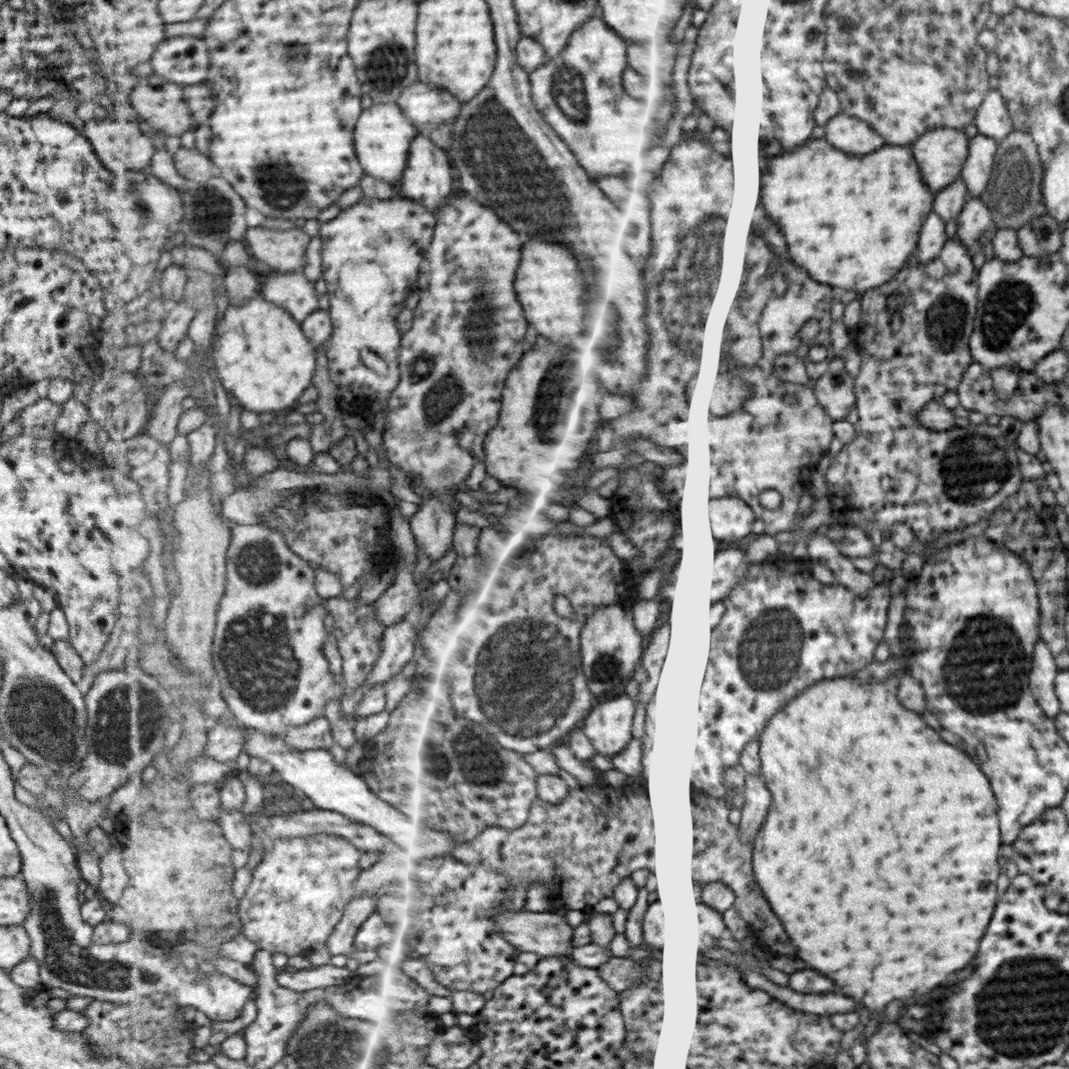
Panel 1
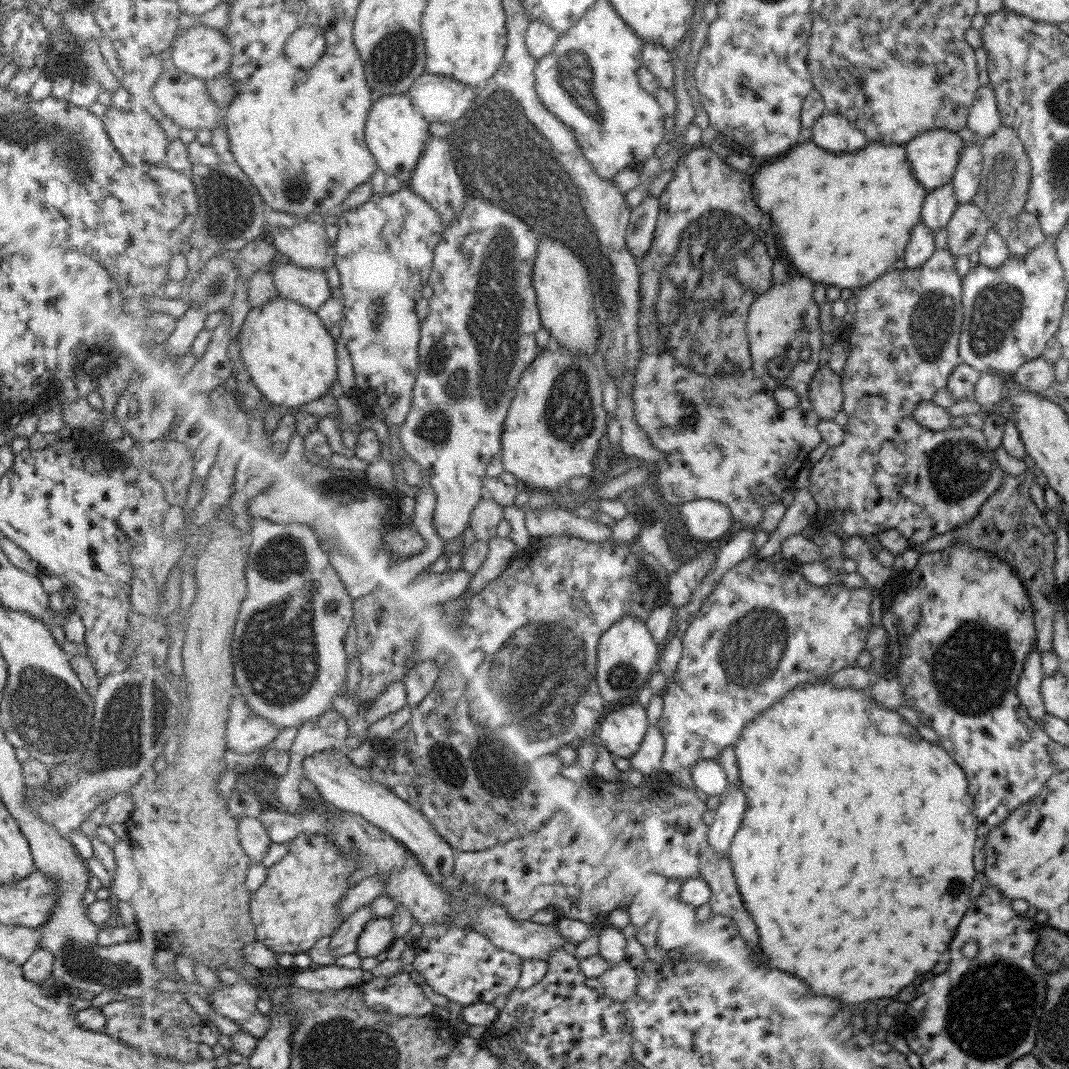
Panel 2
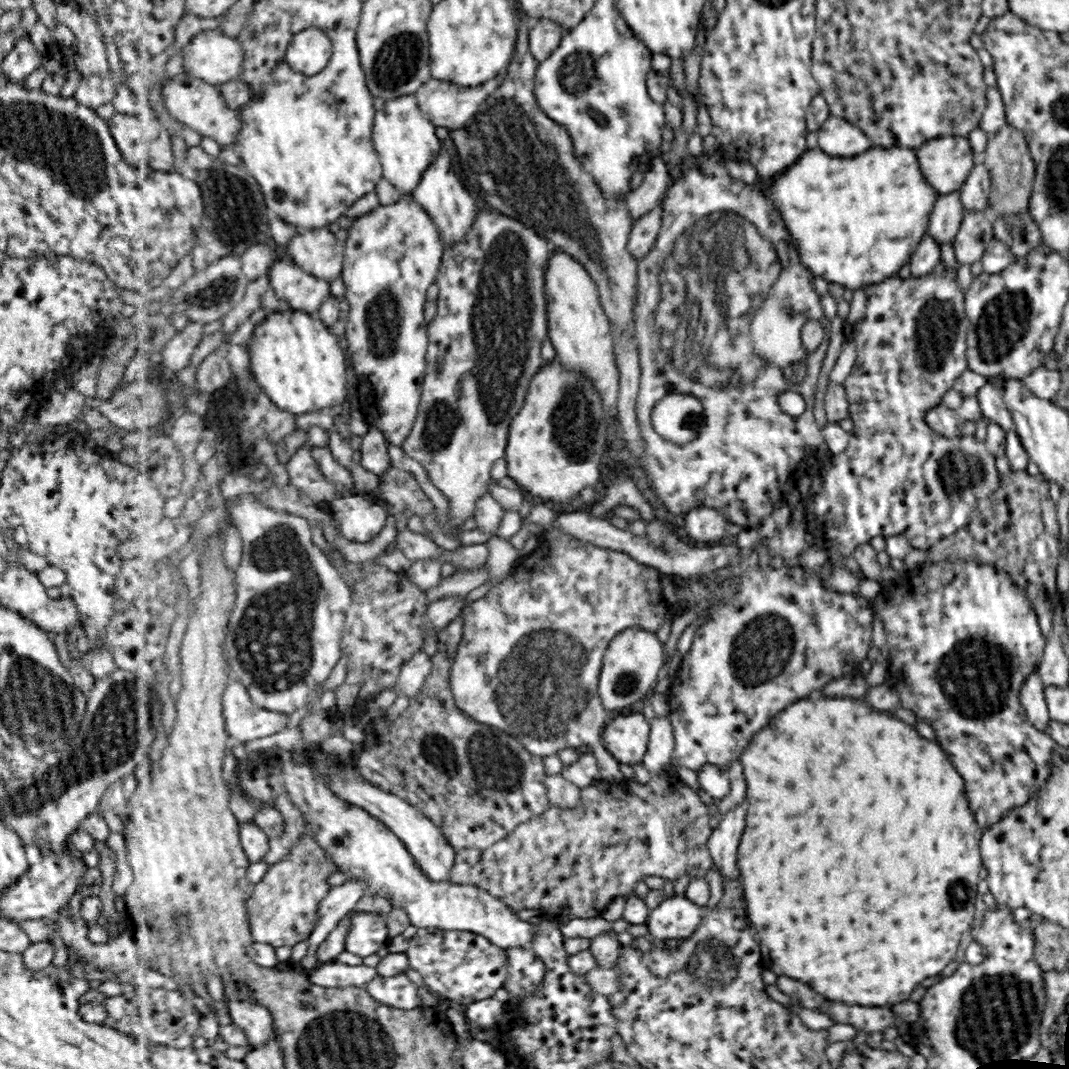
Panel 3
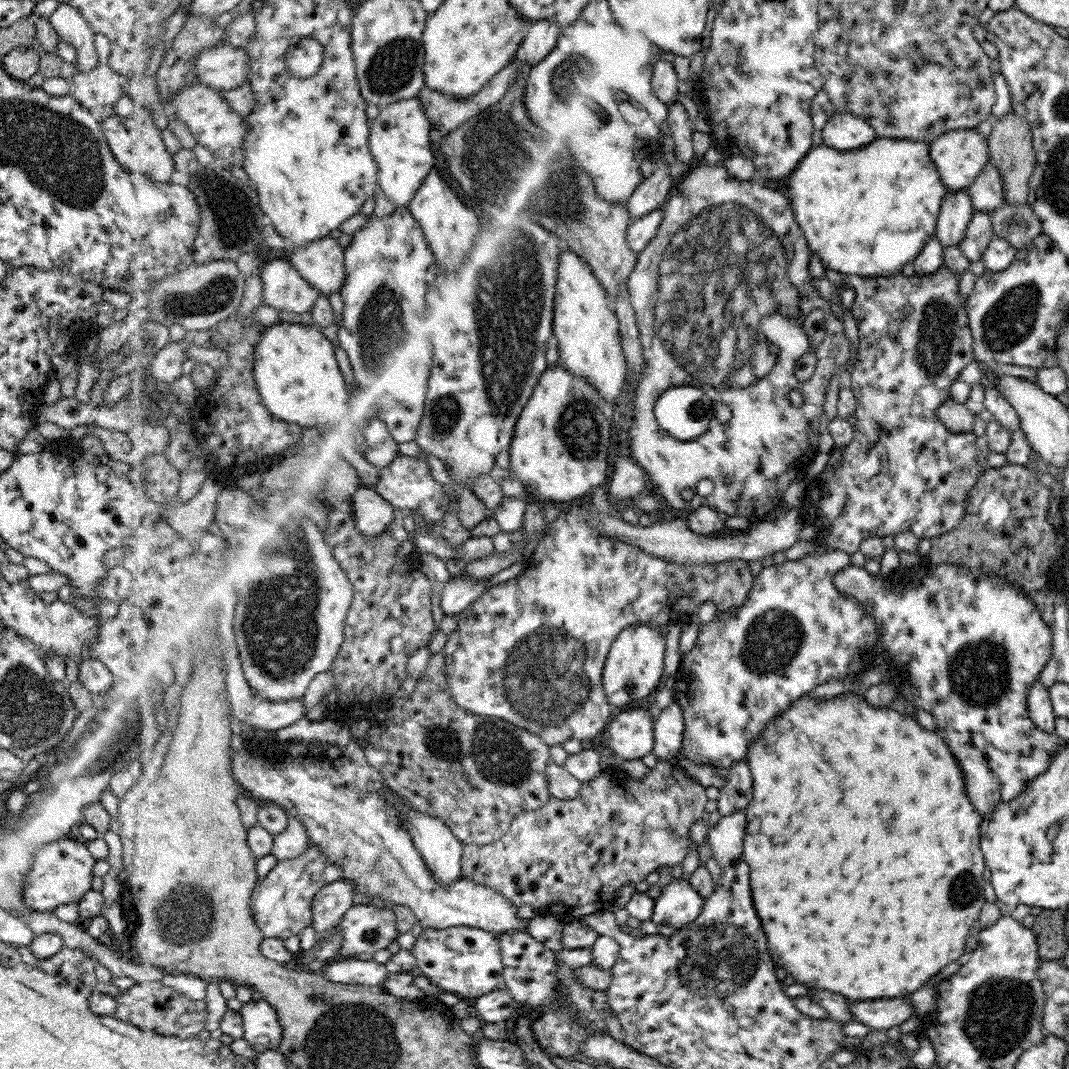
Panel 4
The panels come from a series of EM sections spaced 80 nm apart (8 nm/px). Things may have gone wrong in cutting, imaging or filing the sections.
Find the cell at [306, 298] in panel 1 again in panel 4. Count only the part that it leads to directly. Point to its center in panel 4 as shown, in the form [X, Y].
[285, 290]

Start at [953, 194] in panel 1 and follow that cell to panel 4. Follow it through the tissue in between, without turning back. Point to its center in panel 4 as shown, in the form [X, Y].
[957, 211]

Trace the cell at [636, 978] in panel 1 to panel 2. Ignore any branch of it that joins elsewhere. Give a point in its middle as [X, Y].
[620, 982]

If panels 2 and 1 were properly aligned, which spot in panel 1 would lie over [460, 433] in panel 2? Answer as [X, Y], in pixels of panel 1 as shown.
[443, 442]

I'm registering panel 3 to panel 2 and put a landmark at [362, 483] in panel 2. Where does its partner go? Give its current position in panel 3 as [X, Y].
[366, 487]

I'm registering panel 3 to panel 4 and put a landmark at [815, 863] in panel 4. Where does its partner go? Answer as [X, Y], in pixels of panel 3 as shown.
[810, 869]

